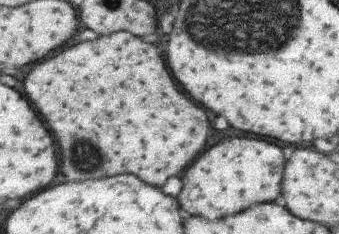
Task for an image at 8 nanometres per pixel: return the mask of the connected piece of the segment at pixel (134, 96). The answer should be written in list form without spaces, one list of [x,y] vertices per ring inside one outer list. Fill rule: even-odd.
[[[123,31],[77,43],[63,49],[59,55],[37,63],[27,75],[25,93],[43,119],[47,119],[51,131],[55,131],[55,139],[59,139],[63,175],[67,181],[135,173],[145,183],[165,185],[171,175],[181,175],[187,163],[191,163],[209,143],[211,123],[205,109],[181,93],[159,47],[133,33]]]

